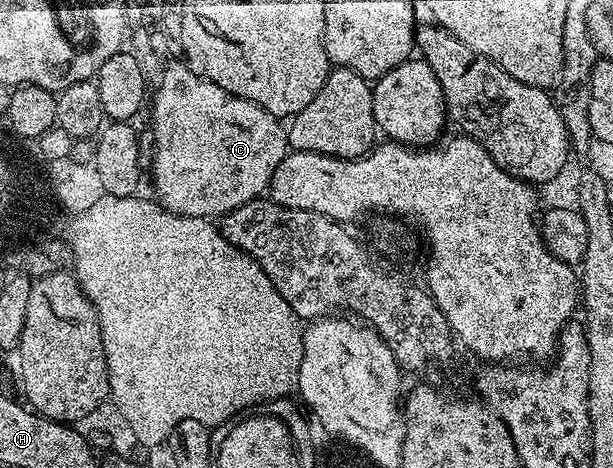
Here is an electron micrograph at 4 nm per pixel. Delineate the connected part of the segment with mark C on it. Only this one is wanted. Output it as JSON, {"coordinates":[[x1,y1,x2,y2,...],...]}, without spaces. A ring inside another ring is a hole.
{"coordinates":[[178,61,178,63,166,62,160,68,159,74,161,74,161,80,157,83,157,92,154,95,152,92,151,95,151,107,153,103,153,124,151,124,151,130,154,133,155,149,151,176,153,176,154,191,152,194,155,196,156,202,160,203,165,210,173,215,186,215,187,217,199,217,200,219,213,221,218,217,231,214,232,211,239,209,243,205,247,205,252,199,262,198,269,190,271,173,275,173,275,168,278,167,279,161,283,161,283,157,289,154,291,150,286,124,267,109,255,105,255,101,247,101,243,97,235,97,231,93,227,93,227,89,219,89,219,85,199,77,190,69,188,63,184,61]]}

